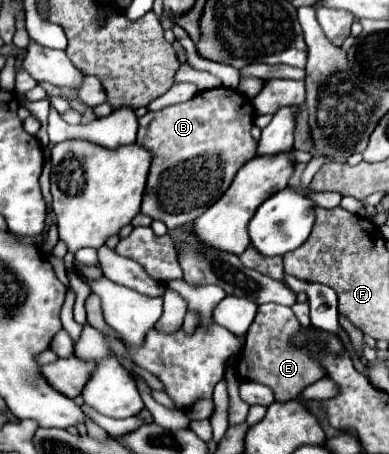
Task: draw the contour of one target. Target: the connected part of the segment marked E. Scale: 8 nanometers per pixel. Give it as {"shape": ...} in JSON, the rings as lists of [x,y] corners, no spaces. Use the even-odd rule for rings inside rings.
{"shape":[[[261,304],[247,332],[247,342],[235,362],[237,378],[241,382],[251,380],[251,382],[259,382],[259,384],[273,388],[277,402],[287,402],[287,400],[297,398],[309,384],[325,376],[325,368],[321,366],[317,358],[309,356],[305,348],[291,346],[293,336],[303,330],[305,328],[297,322],[291,308],[279,306],[279,304]]]}

